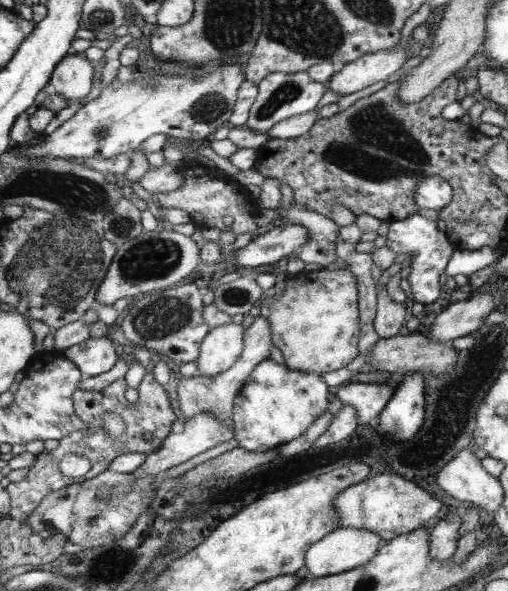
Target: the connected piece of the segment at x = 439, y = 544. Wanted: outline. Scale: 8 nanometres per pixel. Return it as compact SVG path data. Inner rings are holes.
M449 515L435 525L430 534L431 555L434 561L445 562L453 557L458 543L458 530L462 519L458 515Z

